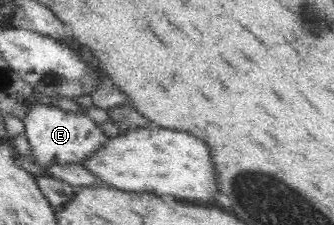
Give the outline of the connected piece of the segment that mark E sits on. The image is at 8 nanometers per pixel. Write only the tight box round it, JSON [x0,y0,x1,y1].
[22,103,109,169]

